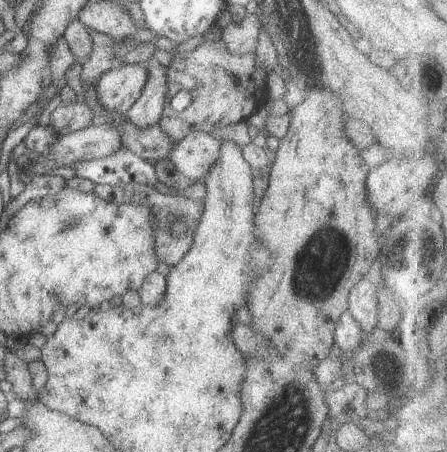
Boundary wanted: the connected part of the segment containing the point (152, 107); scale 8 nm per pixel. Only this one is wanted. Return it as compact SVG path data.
M151 58L146 63L146 71L148 79L143 92L125 115L131 124L141 129L160 124L168 91L165 67Z

